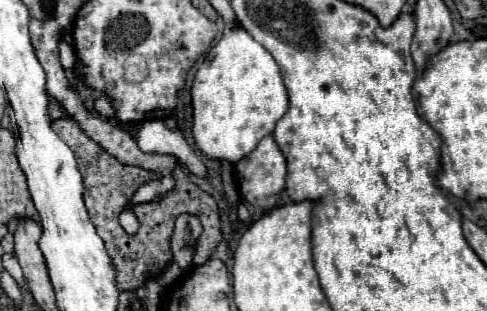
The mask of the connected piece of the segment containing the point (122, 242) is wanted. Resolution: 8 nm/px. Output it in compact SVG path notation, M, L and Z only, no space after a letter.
M58 119L54 121L54 131L58 133L58 137L70 145L70 149L76 155L80 173L84 177L84 199L86 199L86 207L88 207L88 215L96 227L96 233L102 237L108 255L112 257L114 269L116 269L116 287L118 291L134 291L138 289L146 279L156 279L162 269L168 265L168 261L172 259L170 253L170 235L174 229L174 221L178 215L182 213L192 213L198 215L202 225L204 225L204 233L198 239L196 245L196 253L194 253L194 265L202 265L216 249L218 241L222 239L222 231L220 231L220 215L218 215L218 205L214 201L212 195L208 195L206 191L202 191L196 183L192 183L186 175L186 171L178 165L174 169L174 189L168 191L168 195L164 195L160 201L150 201L150 203L140 203L134 205L136 217L140 221L140 229L136 231L136 235L128 235L120 223L118 223L118 215L122 211L122 207L126 203L130 203L130 197L134 195L134 191L148 183L158 179L160 175L154 171L146 171L140 167L132 167L132 165L124 165L120 163L116 157L112 157L108 151L104 151L96 141L92 141L74 119Z

